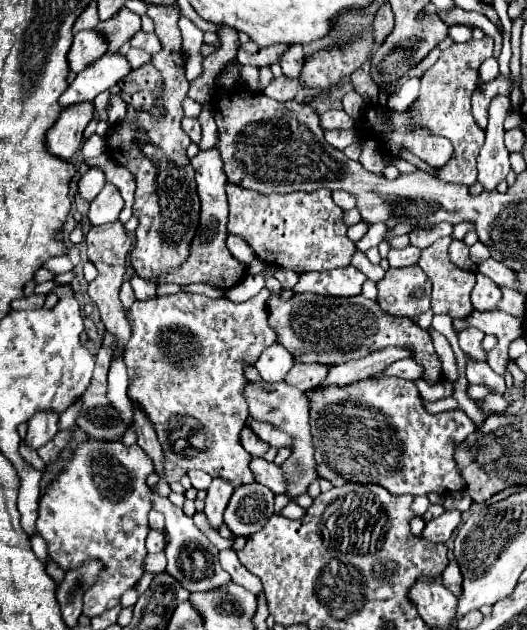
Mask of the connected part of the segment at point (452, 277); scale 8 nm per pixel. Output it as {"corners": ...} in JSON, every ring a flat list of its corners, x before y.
{"corners":[[438,239,434,245,426,247,422,251,418,265,428,275,428,279,432,281,432,287,434,287,432,289,432,311,446,313,450,317,466,317,474,311,474,307,470,303,470,289,474,287,476,277,472,271,464,271,450,261,450,257,448,257,450,243,452,243,452,239]]}

